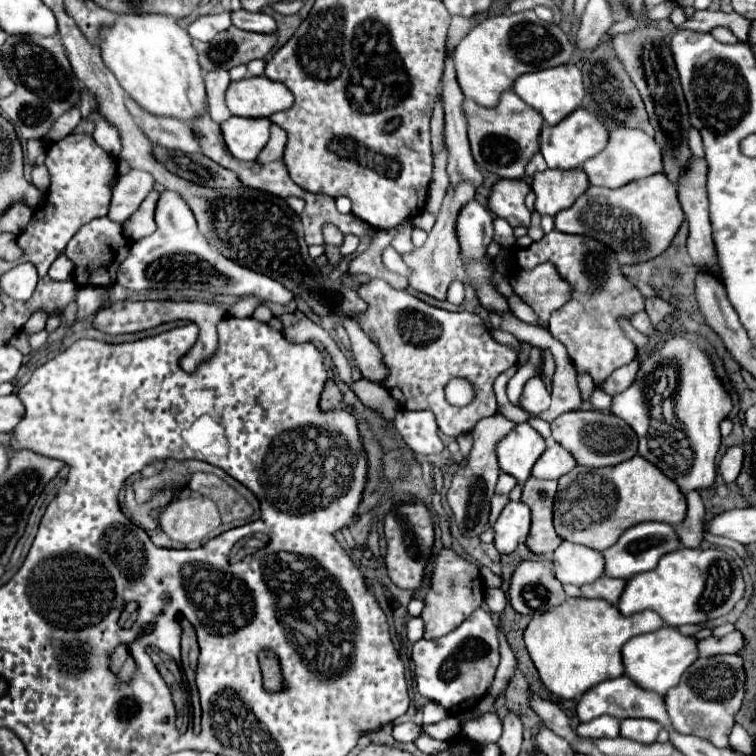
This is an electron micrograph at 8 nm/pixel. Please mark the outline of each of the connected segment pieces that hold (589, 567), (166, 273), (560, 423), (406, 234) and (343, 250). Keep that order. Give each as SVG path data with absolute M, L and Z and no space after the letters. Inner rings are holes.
M564 541L554 551L554 573L562 585L582 587L590 581L596 581L604 571L604 557L600 551L590 547L574 545Z
M162 191L156 203L156 231L144 239L132 241L130 255L120 263L116 283L130 291L146 291L146 289L198 289L222 295L246 297L254 295L260 301L274 301L280 305L288 305L294 301L294 293L282 287L278 281L258 275L246 267L232 263L226 257L218 257L216 251L206 243L196 227L196 219L182 199L180 193Z
M602 411L562 413L550 423L550 429L552 429L552 439L560 443L574 457L576 465L584 465L588 469L600 469L628 461L636 455L638 449L638 437L634 429L612 413L602 413Z
M404 229L404 231L400 231L396 237L394 237L394 241L392 241L392 247L402 255L402 253L412 253L412 249L414 249L414 245L412 245L412 241L410 241L410 231L412 229Z
M344 235L344 241L342 241L342 245L340 245L340 255L342 255L342 257L352 255L352 253L356 251L358 243L360 243L358 237L354 237L354 235Z

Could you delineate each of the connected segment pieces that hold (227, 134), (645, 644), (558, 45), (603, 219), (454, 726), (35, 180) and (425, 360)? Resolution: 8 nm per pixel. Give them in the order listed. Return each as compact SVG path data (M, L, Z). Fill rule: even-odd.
M230 117L222 123L224 141L230 153L242 161L254 161L262 147L268 143L270 119L248 119L248 117Z
M662 627L654 633L646 633L640 637L632 637L622 647L622 663L624 663L624 675L638 683L638 687L646 691L654 691L658 695L666 695L668 689L678 685L682 673L686 667L692 665L692 661L698 657L696 653L696 639L680 635L674 627Z
M534 11L504 13L488 17L476 25L454 47L456 77L466 99L472 99L482 107L494 107L500 93L510 89L516 77L530 71L564 65L572 57L574 49L574 43L568 41L568 35L558 25L540 21Z
M664 173L630 181L618 189L588 187L570 209L564 209L554 217L556 229L562 233L600 237L600 241L608 243L610 249L618 251L616 255L622 265L644 263L660 255L670 245L682 221L684 213L676 197L676 187L666 179Z
M448 716L446 719L432 725L423 725L424 731L432 738L447 741L456 736L459 732L459 721L455 716Z
M45 164L33 167L31 183L42 192L47 191L50 185L50 175Z
M400 291L396 295L394 305L384 299L378 303L370 303L362 317L356 317L362 331L376 343L382 353L382 361L388 367L388 375L384 377L384 389L390 397L408 411L430 409L438 419L438 427L448 437L458 437L474 429L474 425L494 415L496 395L494 395L494 369L502 369L502 373L516 365L516 349L498 343L484 321L476 313L458 311L458 321L448 321L446 311L430 311L430 305L418 301L418 297L408 291ZM400 313L402 313L402 329L400 329ZM466 377L474 383L476 397L466 407L452 407L444 399L446 379Z

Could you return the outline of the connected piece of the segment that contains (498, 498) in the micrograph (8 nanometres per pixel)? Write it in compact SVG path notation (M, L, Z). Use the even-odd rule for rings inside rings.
M494 495L490 501L489 524L494 524L500 515L500 511L504 509L504 505L508 503L508 495Z

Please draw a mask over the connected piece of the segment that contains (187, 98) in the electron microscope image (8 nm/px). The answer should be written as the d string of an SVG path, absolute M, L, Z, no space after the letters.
M118 15L116 23L102 31L102 59L116 75L122 89L142 109L158 117L196 121L206 111L202 67L192 49L192 39L174 17L166 15Z

